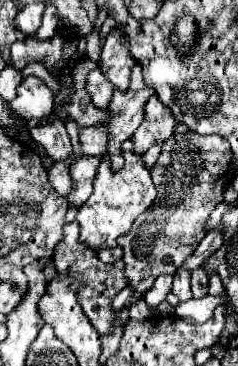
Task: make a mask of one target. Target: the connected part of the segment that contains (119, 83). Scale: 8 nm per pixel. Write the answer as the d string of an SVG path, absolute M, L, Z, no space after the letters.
M112 30L106 36L102 48L100 70L106 72L106 76L118 90L126 90L130 84L130 72L134 64L136 60L130 58L130 52L126 52L126 44L122 44L122 34L118 30Z

